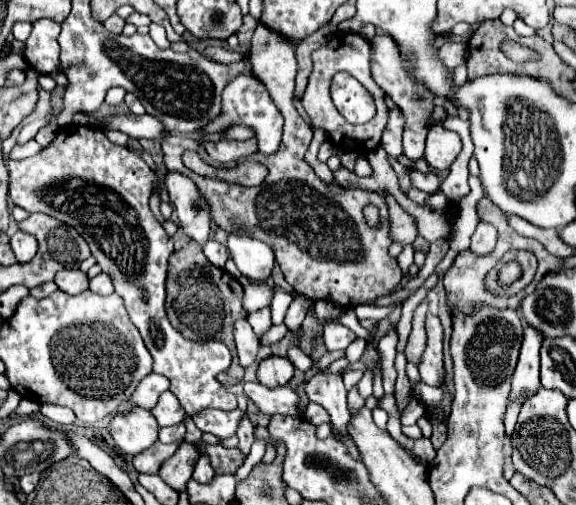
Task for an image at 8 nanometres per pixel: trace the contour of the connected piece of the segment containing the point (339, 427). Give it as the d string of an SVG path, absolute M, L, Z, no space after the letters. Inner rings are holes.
M313 375L309 381L305 381L305 393L311 401L325 407L325 411L333 417L333 429L341 435L339 441L347 447L353 459L359 459L359 449L347 431L351 413L347 409L347 389L341 375Z

